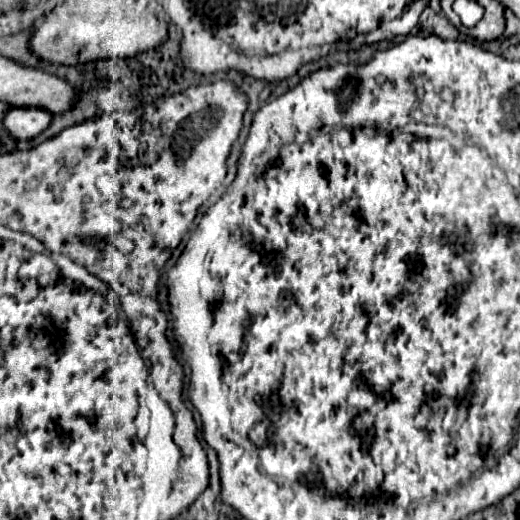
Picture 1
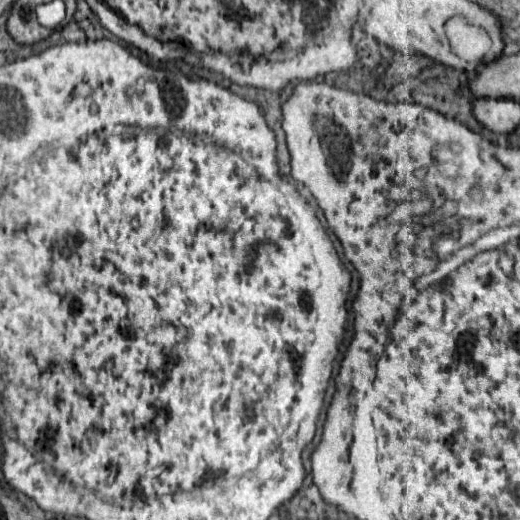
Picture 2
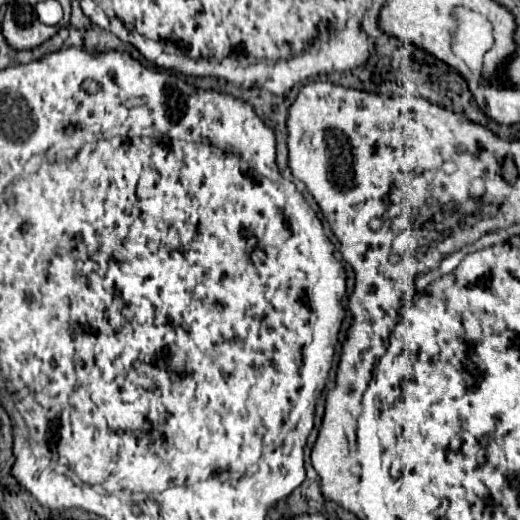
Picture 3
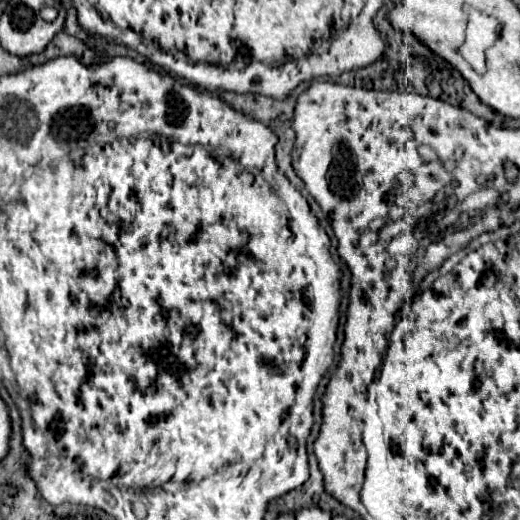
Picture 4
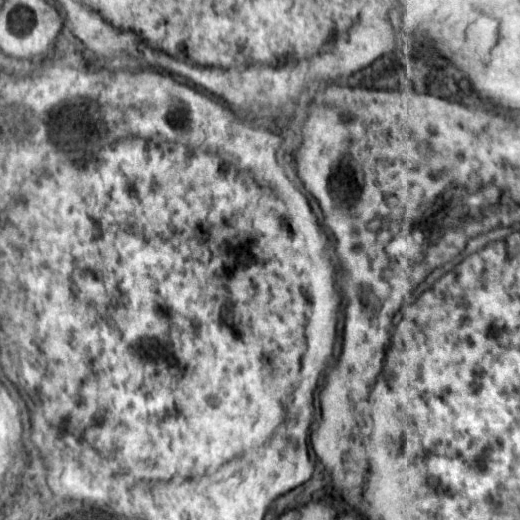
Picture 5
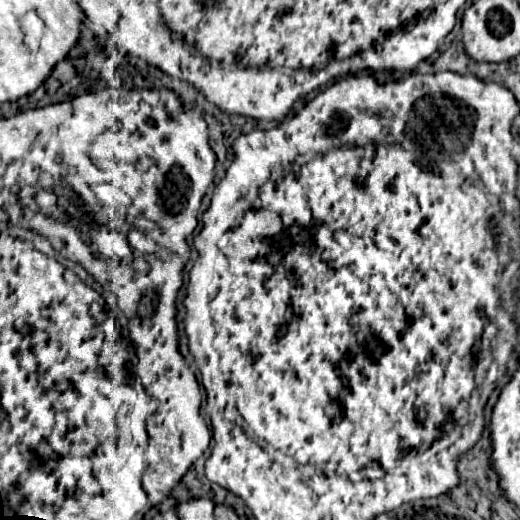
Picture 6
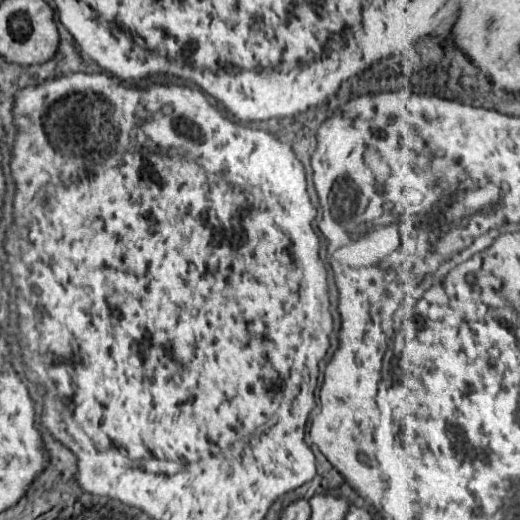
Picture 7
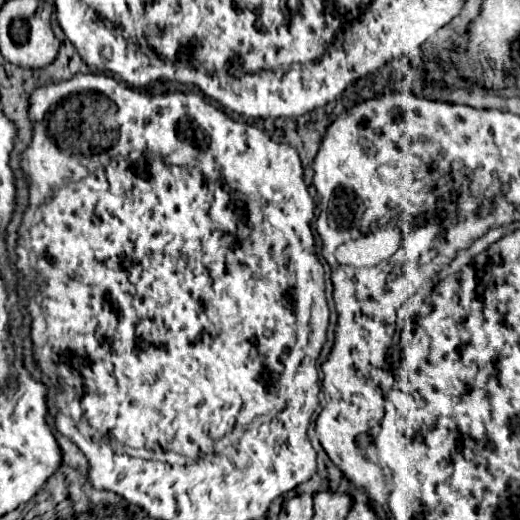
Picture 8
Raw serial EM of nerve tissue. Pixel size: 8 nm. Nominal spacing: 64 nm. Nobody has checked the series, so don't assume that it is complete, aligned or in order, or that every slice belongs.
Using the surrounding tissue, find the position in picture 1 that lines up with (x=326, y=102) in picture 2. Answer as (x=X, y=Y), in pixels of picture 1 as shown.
(x=193, y=102)

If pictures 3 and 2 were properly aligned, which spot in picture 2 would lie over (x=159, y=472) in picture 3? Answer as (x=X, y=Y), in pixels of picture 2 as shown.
(x=159, y=472)

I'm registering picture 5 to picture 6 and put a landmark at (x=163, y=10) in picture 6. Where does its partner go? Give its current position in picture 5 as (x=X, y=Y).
(x=356, y=10)

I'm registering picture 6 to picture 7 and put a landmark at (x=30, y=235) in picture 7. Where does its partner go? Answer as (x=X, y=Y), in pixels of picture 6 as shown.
(x=489, y=235)

